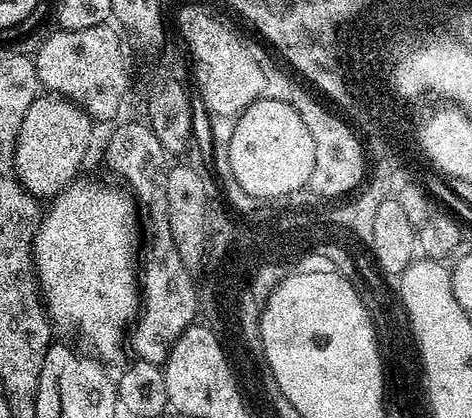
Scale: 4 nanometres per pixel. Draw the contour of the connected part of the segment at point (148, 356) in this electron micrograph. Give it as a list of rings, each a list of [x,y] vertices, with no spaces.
[[[154,222],[154,239],[152,239],[152,226],[148,234],[148,264],[139,261],[138,283],[142,303],[140,311],[130,328],[130,340],[136,343],[135,355],[146,362],[154,362],[163,366],[168,361],[168,351],[174,342],[178,342],[181,336],[179,329],[185,327],[194,315],[191,284],[180,268],[180,261],[177,260],[172,248],[172,242],[168,237],[167,223]]]

